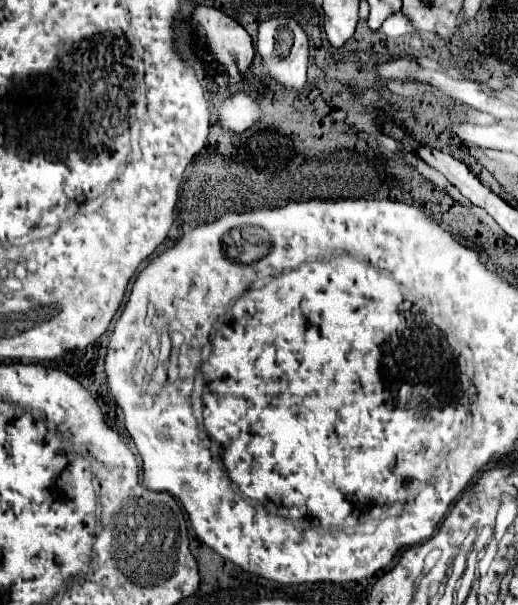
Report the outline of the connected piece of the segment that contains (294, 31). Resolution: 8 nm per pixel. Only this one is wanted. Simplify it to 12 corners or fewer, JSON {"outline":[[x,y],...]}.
{"outline":[[289,16],[259,26],[263,76],[301,88],[309,38]]}

